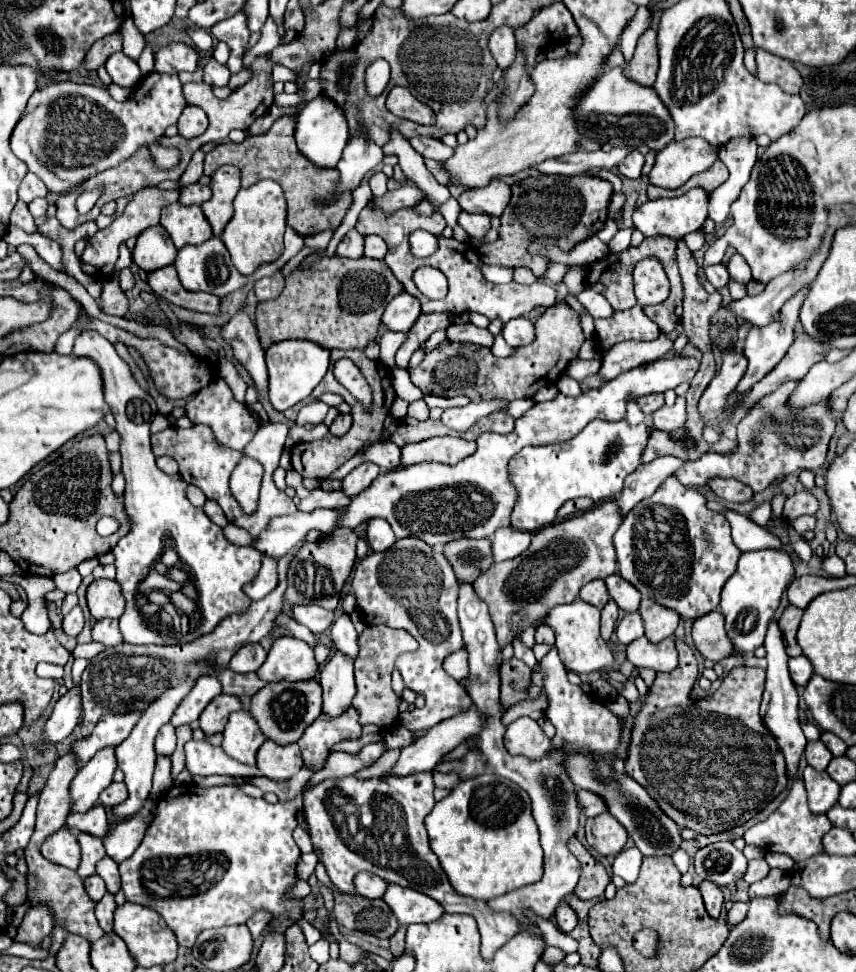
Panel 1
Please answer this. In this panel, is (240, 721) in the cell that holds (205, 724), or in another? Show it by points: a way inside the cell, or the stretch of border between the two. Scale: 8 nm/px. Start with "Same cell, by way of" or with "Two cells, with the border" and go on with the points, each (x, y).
Two cells, with the border (223, 733), (224, 728), (226, 727), (228, 720), (230, 719), (230, 716), (234, 712), (243, 710), (245, 707)

